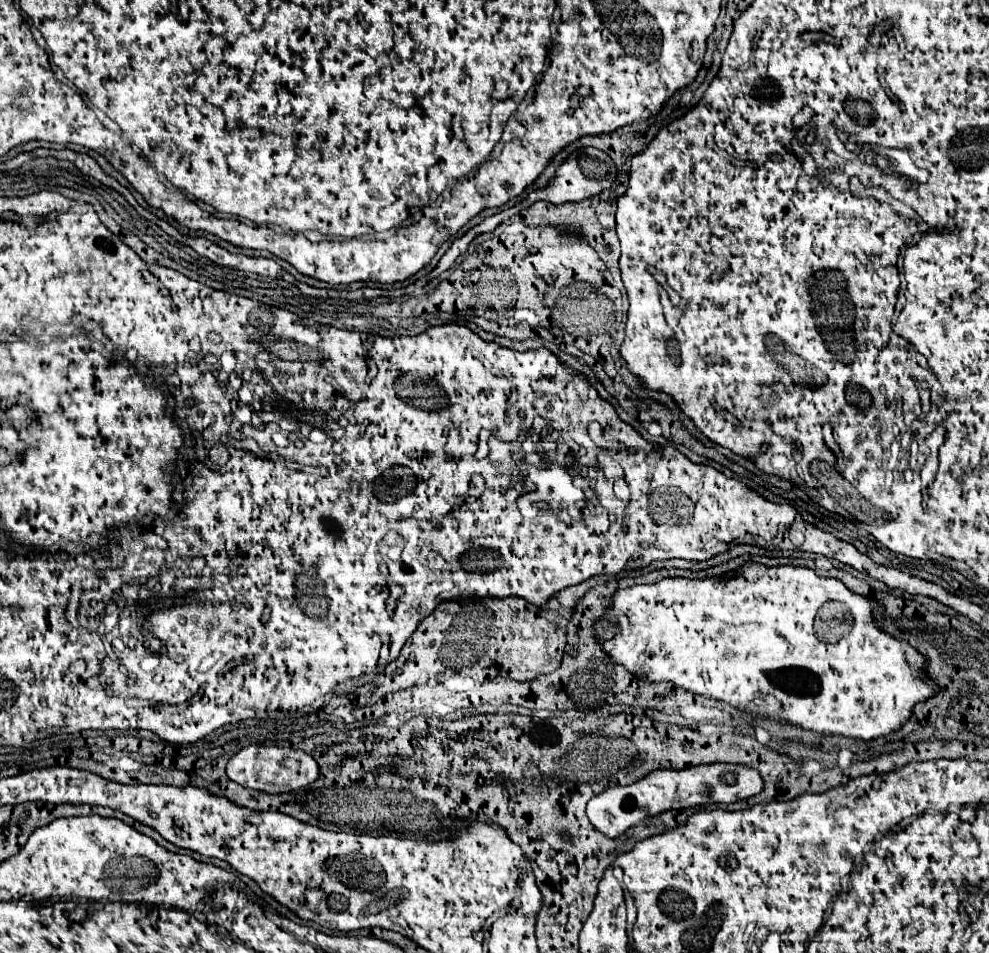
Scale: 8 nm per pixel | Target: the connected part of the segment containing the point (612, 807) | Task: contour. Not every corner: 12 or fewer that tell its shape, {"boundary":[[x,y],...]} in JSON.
{"boundary":[[744,765],[656,769],[592,797],[616,839],[670,809],[736,803],[764,789]]}

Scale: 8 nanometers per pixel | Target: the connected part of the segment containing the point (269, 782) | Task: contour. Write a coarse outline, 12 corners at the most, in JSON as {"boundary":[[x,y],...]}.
{"boundary":[[250,745],[226,775],[250,789],[286,793],[318,779],[298,749]]}

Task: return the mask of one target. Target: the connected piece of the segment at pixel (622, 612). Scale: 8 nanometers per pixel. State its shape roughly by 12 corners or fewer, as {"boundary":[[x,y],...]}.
{"boundary":[[808,567],[616,591],[598,639],[668,681],[876,739],[938,691]]}

